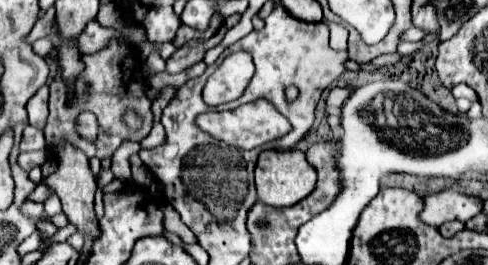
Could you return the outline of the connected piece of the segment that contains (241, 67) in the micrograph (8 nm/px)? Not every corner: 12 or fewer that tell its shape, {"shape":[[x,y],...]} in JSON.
{"shape":[[235,52],[209,76],[207,106],[237,100],[255,72],[247,52]]}

